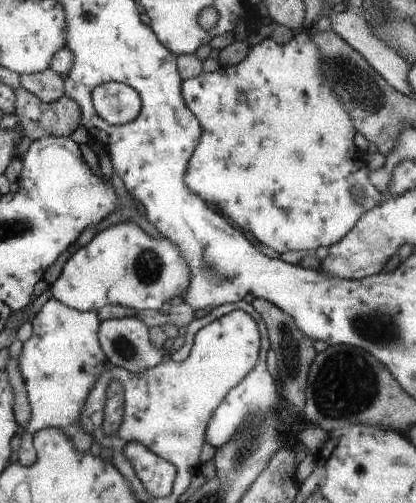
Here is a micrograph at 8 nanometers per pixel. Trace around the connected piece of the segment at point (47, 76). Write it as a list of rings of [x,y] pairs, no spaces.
[[[50,68],[34,75],[24,73],[19,78],[21,86],[36,95],[42,103],[54,103],[64,95],[65,77]]]

